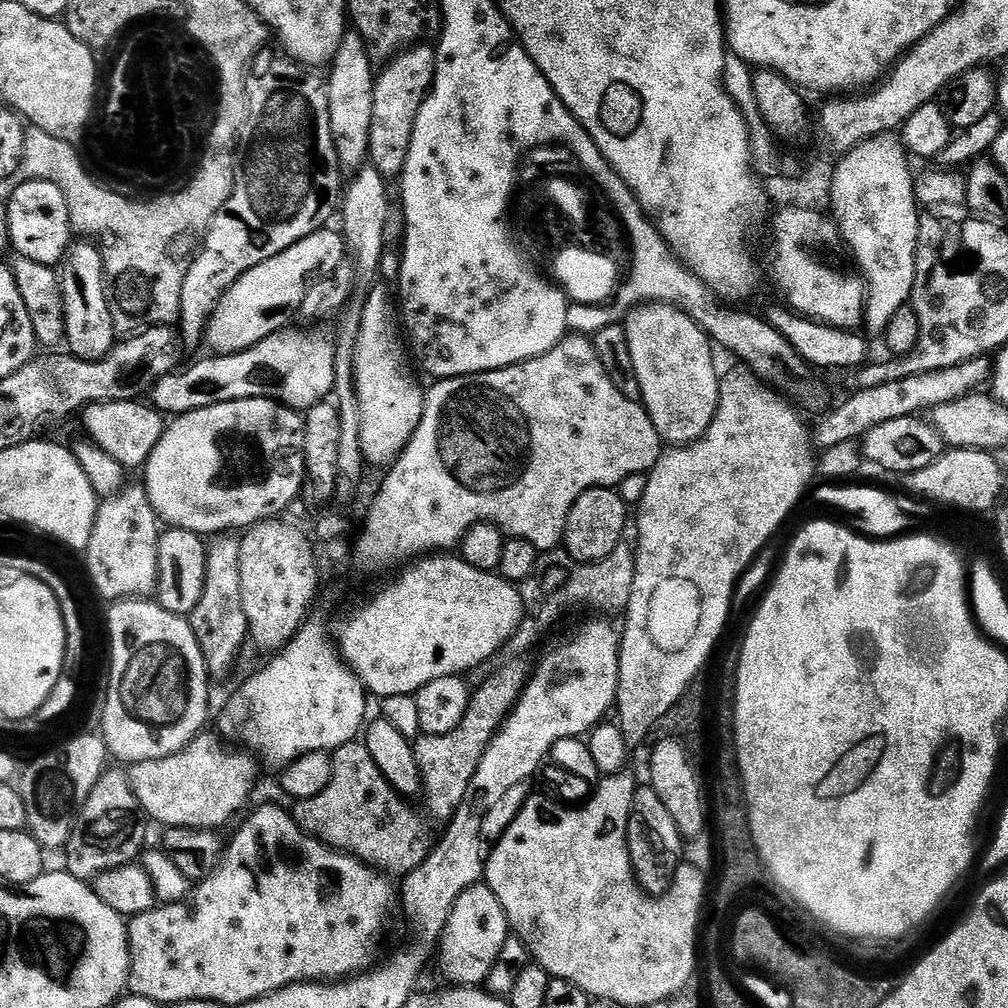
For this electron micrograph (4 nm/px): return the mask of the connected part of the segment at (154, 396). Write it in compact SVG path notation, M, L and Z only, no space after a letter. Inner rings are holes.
M296 327L281 328L245 352L229 356L208 354L184 373L163 376L150 393L151 403L161 413L175 418L194 410L206 410L206 406L250 398L276 400L297 410L309 410L327 401L334 392L336 336L327 336L316 328Z

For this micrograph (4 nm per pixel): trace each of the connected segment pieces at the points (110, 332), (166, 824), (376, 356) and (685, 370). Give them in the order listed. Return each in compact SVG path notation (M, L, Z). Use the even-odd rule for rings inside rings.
M79 242L71 245L66 257L68 269L62 272L62 287L64 290L64 312L66 314L66 348L80 360L102 360L112 352L118 343L116 324L112 321L112 311L108 305L108 290L104 278L104 259L100 257L100 249L92 242Z
M201 734L187 744L178 754L158 758L150 762L138 762L127 769L128 784L134 790L134 798L142 806L149 821L160 823L164 828L223 829L223 824L243 806L256 784L256 766L251 755L239 756L236 752L224 753L225 745L219 735Z
M378 288L369 296L368 306L364 306L360 313L354 373L356 400L360 404L360 448L369 465L391 465L412 441L412 435L422 422L426 388L412 373L407 355L393 293L391 296L386 289Z
M645 302L637 305L622 321L626 342L630 342L630 358L634 361L634 374L638 378L640 397L648 416L654 422L661 441L668 446L693 444L702 439L720 405L721 373L716 373L716 356L711 336L702 331L698 322L673 304Z

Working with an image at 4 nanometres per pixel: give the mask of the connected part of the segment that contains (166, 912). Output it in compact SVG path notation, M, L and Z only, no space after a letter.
M264 804L241 826L240 833L233 838L232 844L230 840L226 853L220 861L220 867L195 885L190 902L157 906L127 921L128 949L132 963L127 991L134 996L150 998L162 1006L175 1006L178 1002L191 1000L213 1000L222 1006L228 1006L228 1004L243 1006L246 1002L282 990L291 984L332 982L337 978L349 977L367 958L368 947L371 946L372 939L379 934L380 927L388 916L388 907L394 904L394 888L387 883L391 884L376 869L361 864L356 857L349 856L347 852L337 852L335 848L328 847L321 840L315 840L308 832L303 832L293 820L291 811L283 812L276 804Z

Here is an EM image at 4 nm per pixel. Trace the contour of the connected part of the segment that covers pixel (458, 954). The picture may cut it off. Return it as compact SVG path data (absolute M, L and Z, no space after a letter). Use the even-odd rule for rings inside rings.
M484 882L466 889L462 898L458 898L458 902L454 902L454 910L450 910L446 930L440 936L438 960L440 956L440 972L448 979L445 981L452 986L483 985L484 979L490 974L490 970L494 970L494 966L498 962L498 954L502 954L502 946L506 946L509 935L510 929L506 910L502 910L502 902L498 902L494 890L490 890L487 883Z

